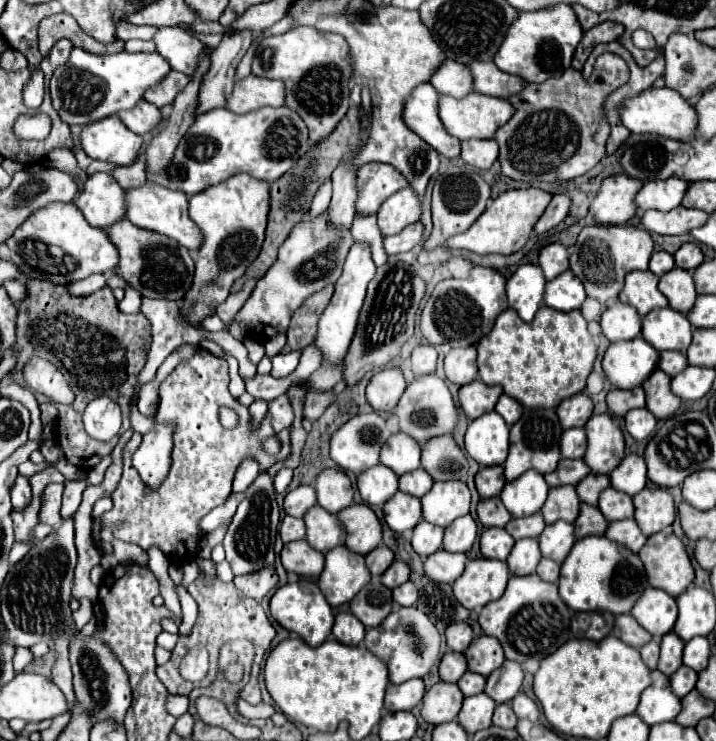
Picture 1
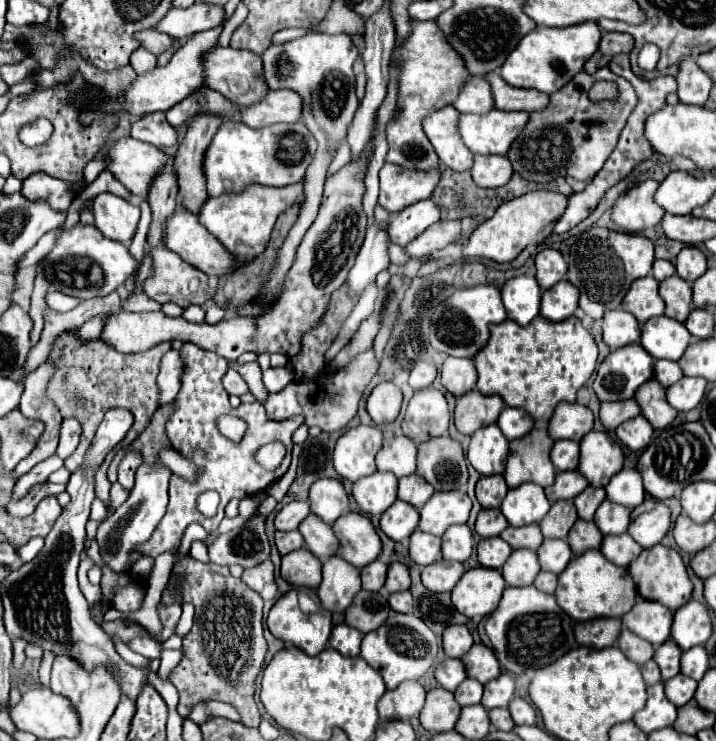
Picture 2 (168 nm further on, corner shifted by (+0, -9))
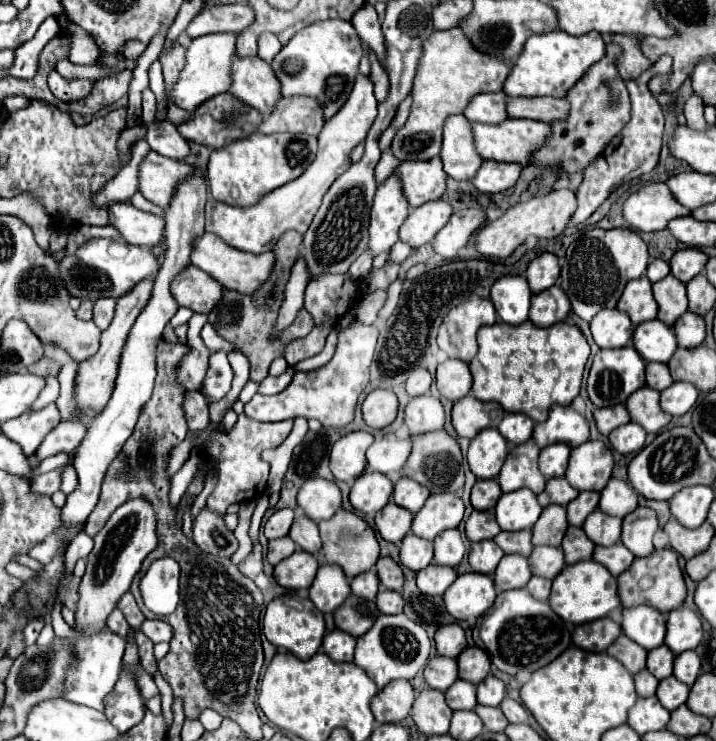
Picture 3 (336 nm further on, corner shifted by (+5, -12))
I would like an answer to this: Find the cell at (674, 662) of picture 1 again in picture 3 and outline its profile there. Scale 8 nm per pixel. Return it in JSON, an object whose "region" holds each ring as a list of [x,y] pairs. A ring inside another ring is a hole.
{"region":[[[658,646],[648,652],[648,664],[646,668],[658,678],[664,680],[672,674],[672,664],[674,664],[674,654],[666,646]]]}

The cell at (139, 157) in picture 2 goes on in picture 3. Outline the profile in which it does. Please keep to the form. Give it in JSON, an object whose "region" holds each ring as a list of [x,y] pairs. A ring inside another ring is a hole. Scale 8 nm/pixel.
{"region":[[[150,152],[140,164],[140,192],[148,196],[150,202],[168,208],[176,180],[180,180],[180,176],[188,176],[188,172],[192,172],[190,164]]]}

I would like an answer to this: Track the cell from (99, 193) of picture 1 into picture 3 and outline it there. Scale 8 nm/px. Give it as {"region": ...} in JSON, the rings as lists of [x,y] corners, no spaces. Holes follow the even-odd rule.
{"region":[[[118,202],[110,206],[110,224],[116,226],[128,244],[158,246],[164,240],[164,218],[142,212],[130,202]]]}

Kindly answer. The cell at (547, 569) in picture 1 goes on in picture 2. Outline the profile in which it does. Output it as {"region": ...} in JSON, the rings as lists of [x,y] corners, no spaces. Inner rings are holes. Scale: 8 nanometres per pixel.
{"region":[[[541,571],[535,579],[535,587],[539,591],[545,591],[545,593],[555,593],[557,589],[557,575],[555,573],[549,573],[549,571]]]}

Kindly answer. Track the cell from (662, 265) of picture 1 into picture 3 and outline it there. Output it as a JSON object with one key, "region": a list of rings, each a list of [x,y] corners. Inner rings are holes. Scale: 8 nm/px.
{"region":[[[652,260],[652,262],[648,264],[646,276],[648,276],[650,282],[658,282],[658,280],[666,278],[668,274],[670,274],[670,264],[668,264],[668,262],[664,262],[664,260]]]}

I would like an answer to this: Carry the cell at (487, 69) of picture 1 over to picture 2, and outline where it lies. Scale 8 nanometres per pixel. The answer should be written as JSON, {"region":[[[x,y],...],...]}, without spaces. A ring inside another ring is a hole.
{"region":[[[487,73],[487,83],[491,85],[491,95],[495,101],[495,107],[501,111],[535,111],[543,109],[549,103],[549,95],[535,91],[535,89],[519,89],[511,87],[501,79],[499,73]]]}

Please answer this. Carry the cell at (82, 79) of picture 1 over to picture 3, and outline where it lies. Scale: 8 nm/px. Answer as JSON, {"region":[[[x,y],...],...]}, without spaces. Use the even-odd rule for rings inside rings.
{"region":[[[206,34],[196,40],[186,50],[186,66],[180,72],[180,80],[172,92],[166,92],[168,100],[174,100],[180,108],[194,112],[204,100],[222,94],[232,84],[232,60],[236,56],[236,34]]]}

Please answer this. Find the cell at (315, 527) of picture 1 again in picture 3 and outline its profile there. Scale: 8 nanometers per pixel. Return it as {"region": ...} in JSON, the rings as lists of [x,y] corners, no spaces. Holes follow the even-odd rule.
{"region":[[[296,516],[288,536],[290,536],[302,550],[306,550],[306,552],[310,552],[310,554],[316,554],[316,552],[322,548],[320,534],[318,534],[318,524],[316,524],[314,520],[310,520],[308,516]]]}

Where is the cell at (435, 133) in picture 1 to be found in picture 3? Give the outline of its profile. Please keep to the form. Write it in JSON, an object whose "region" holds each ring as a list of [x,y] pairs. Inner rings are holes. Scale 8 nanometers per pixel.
{"region":[[[462,114],[446,120],[440,156],[444,162],[444,172],[454,180],[472,180],[484,162],[484,158],[476,152],[470,122]]]}

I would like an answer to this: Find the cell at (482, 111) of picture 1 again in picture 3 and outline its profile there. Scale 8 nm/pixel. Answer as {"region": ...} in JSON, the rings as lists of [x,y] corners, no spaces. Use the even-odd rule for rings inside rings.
{"region":[[[508,118],[502,124],[472,124],[474,130],[474,140],[476,140],[476,150],[480,152],[482,158],[486,160],[496,160],[496,162],[516,162],[520,166],[530,164],[532,152],[544,144],[550,132],[550,124],[536,122],[536,120],[518,120],[518,118]]]}

